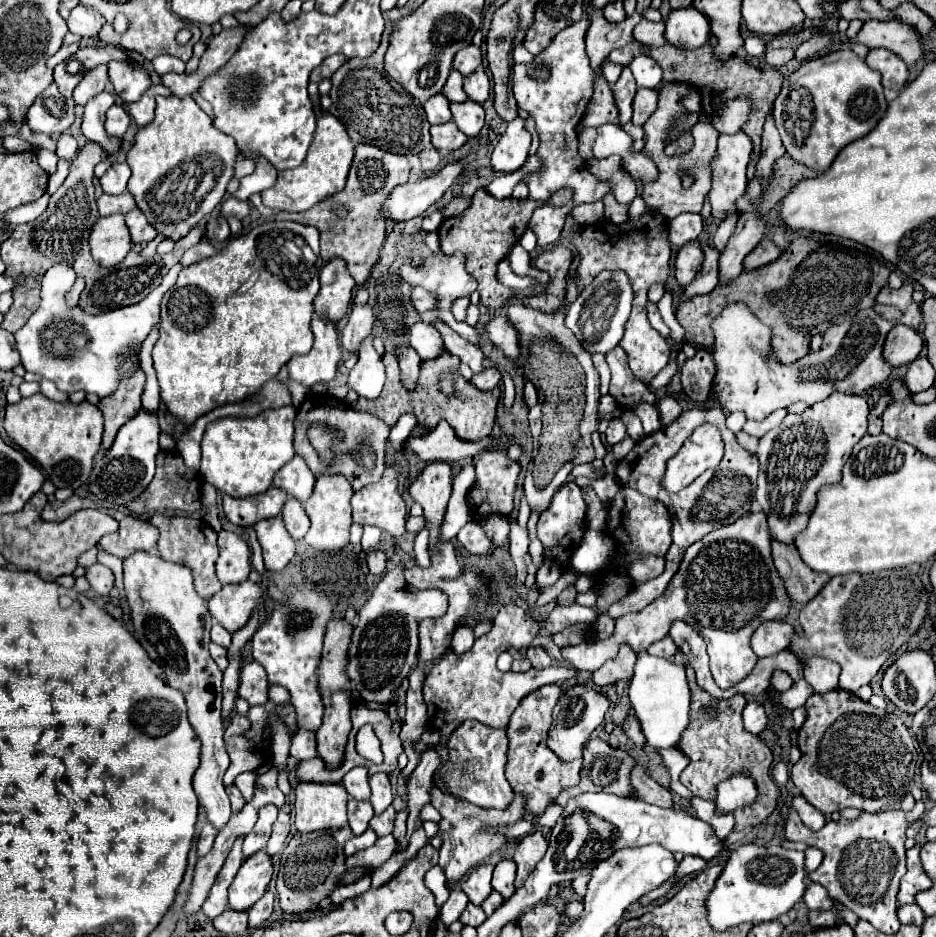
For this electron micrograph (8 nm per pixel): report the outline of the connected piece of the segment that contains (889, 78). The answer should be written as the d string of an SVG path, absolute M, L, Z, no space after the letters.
M874 48L866 56L866 64L882 74L882 86L902 90L908 80L908 68L900 56L892 54L886 48Z

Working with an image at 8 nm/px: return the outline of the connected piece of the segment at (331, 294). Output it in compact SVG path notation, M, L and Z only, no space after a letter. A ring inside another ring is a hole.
M332 258L320 272L320 292L314 300L314 310L318 318L326 318L338 322L346 316L352 300L352 288L356 282L352 280L342 258Z

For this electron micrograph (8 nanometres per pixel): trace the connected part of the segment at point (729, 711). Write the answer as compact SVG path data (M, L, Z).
M686 666L686 676L690 686L690 722L682 732L676 748L684 752L690 764L680 774L680 780L684 786L692 790L694 796L702 800L716 800L716 786L720 782L740 772L752 776L758 796L754 804L734 810L734 818L736 818L734 830L740 832L744 828L758 826L768 814L774 812L776 800L780 796L778 786L768 776L768 768L772 764L772 752L758 736L752 736L742 728L742 710L746 706L746 698L742 694L736 694L728 700L716 700L698 688L698 684L694 682L694 670L690 666Z

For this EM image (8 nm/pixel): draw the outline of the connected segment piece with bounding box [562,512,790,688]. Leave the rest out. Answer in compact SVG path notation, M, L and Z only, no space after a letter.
M762 512L722 526L698 542L694 542L680 564L666 592L638 614L628 614L616 620L616 630L608 640L586 640L578 646L568 646L562 656L578 670L598 670L606 660L614 658L620 646L630 646L636 654L650 644L662 640L674 620L696 624L696 630L710 640L710 670L720 688L730 688L754 668L758 656L750 648L750 636L764 620L784 620L790 610L790 598L770 556L770 532Z

